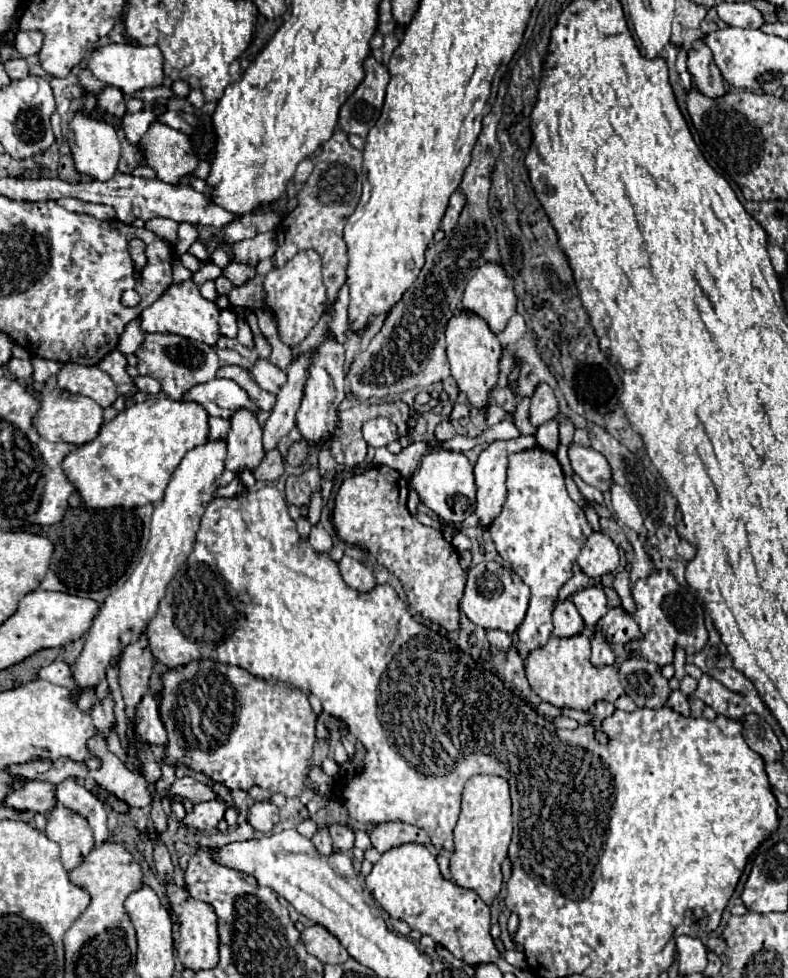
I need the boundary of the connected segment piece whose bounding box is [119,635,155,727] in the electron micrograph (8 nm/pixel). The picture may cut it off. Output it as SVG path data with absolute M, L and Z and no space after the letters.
M141 635L137 643L131 643L125 647L119 659L119 685L125 699L125 713L127 723L133 727L133 707L137 705L137 699L147 693L147 681L153 669L153 653L147 643L147 635Z

